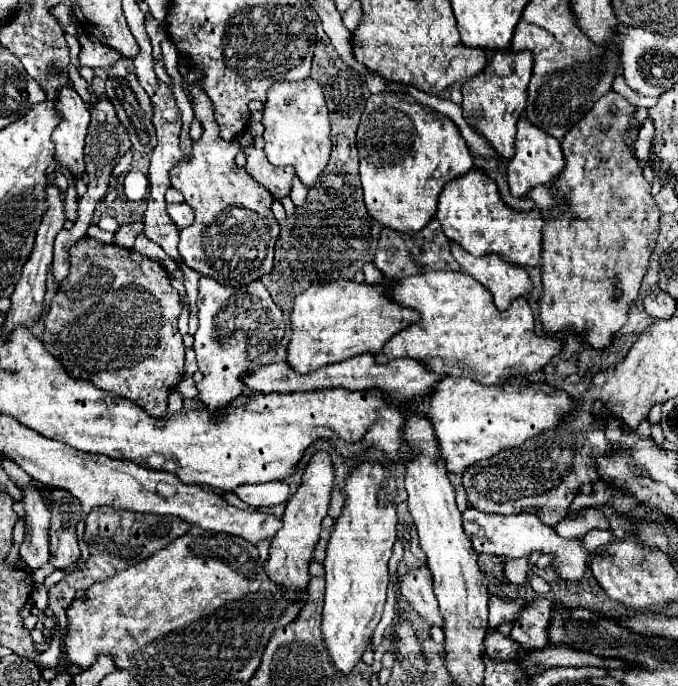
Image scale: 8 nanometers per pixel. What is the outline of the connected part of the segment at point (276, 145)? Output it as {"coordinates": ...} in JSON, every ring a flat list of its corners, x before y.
{"coordinates":[[311,77,291,83,273,83,267,91,267,103,263,107,263,125,263,149,269,163,275,167,293,165,301,183,305,187,313,187,321,169,325,169,331,153,329,111,325,105,321,85]]}

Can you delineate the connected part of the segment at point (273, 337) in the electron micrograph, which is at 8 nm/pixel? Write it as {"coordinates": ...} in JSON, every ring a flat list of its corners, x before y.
{"coordinates":[[201,277,197,299,199,329,195,331,195,355,201,365,203,381,197,385,199,399,207,409,215,411,227,407,241,395,241,373,261,369,275,361,277,349,287,331,283,311,273,303,269,291,261,281,253,281,243,289,227,289,211,277]]}

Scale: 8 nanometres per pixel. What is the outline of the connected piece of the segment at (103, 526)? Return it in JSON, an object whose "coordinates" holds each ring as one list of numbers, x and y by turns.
{"coordinates":[[99,507,93,509,87,515,85,521,85,535,83,541,89,547,89,561,83,569,75,571,73,575,65,575,61,583,49,587,49,609,53,611,53,617,57,619,59,633,61,633,61,647,63,637,67,635,67,605,75,599,75,593,79,589,89,589,91,585,105,581,107,577,113,577,121,569,127,569,131,565,137,565,139,561,147,559,155,551,167,547,173,539,181,537,191,529,191,523,173,517,173,515,147,515,147,513,133,513,133,511,115,511,111,507]]}

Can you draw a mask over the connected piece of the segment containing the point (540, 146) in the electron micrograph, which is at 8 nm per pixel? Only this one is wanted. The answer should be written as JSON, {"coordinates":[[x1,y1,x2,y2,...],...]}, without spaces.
{"coordinates":[[519,119,517,139,515,139,515,155,507,163,507,181,511,187,511,195,523,197,523,195,527,195,527,191,531,187,551,183,561,173,563,167,565,167,565,161,563,161,559,141,555,137,543,133,539,127,531,125,527,119]]}

